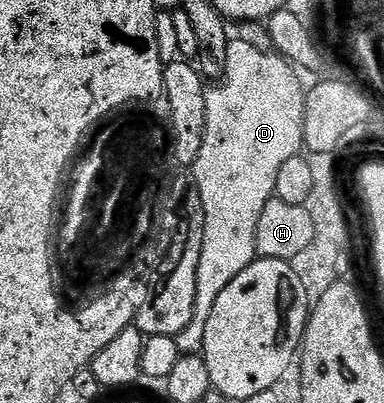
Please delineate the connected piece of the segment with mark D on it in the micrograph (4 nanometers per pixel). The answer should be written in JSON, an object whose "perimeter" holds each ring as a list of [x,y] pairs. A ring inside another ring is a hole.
{"perimeter":[[[229,41],[224,74],[213,85],[216,87],[208,90],[202,152],[198,152],[198,160],[194,167],[196,173],[194,190],[202,196],[204,235],[202,252],[198,256],[198,288],[194,296],[194,317],[192,322],[186,324],[186,328],[182,328],[182,332],[178,332],[175,336],[178,350],[182,354],[203,351],[206,320],[210,320],[210,312],[218,296],[222,296],[222,292],[229,286],[230,280],[238,276],[238,272],[246,272],[246,268],[250,268],[250,264],[258,257],[256,253],[258,216],[262,216],[262,208],[266,208],[266,204],[276,193],[278,171],[282,169],[282,164],[286,164],[286,160],[297,157],[305,149],[306,90],[305,87],[300,87],[301,75],[288,59],[281,58],[279,53],[271,49],[268,50],[259,50],[252,42]]]}

